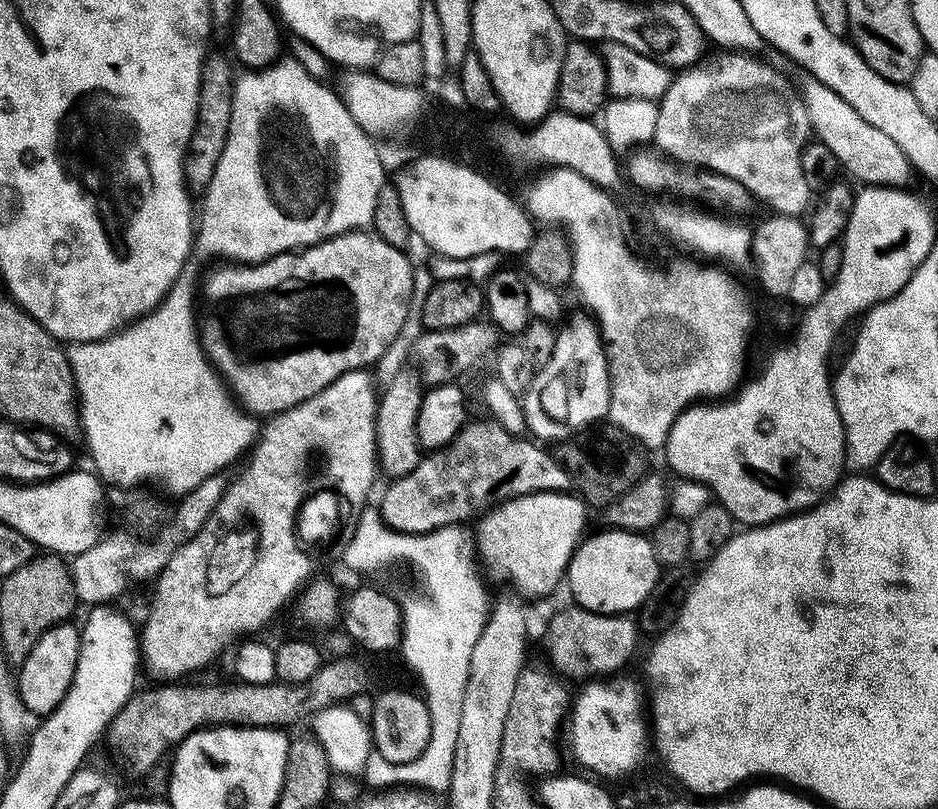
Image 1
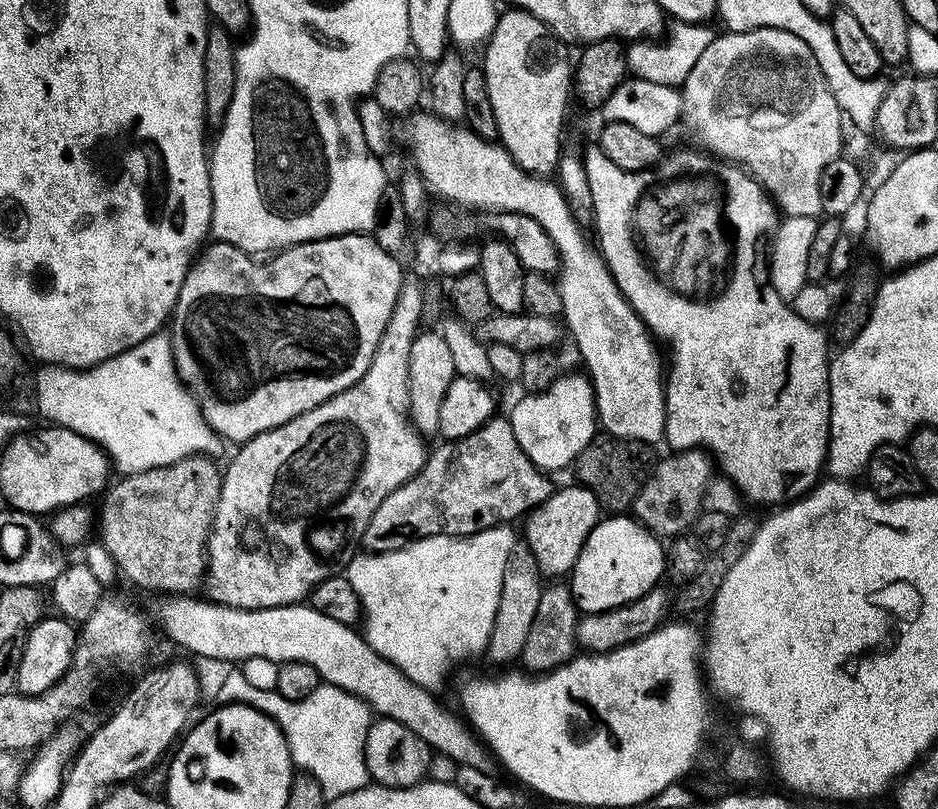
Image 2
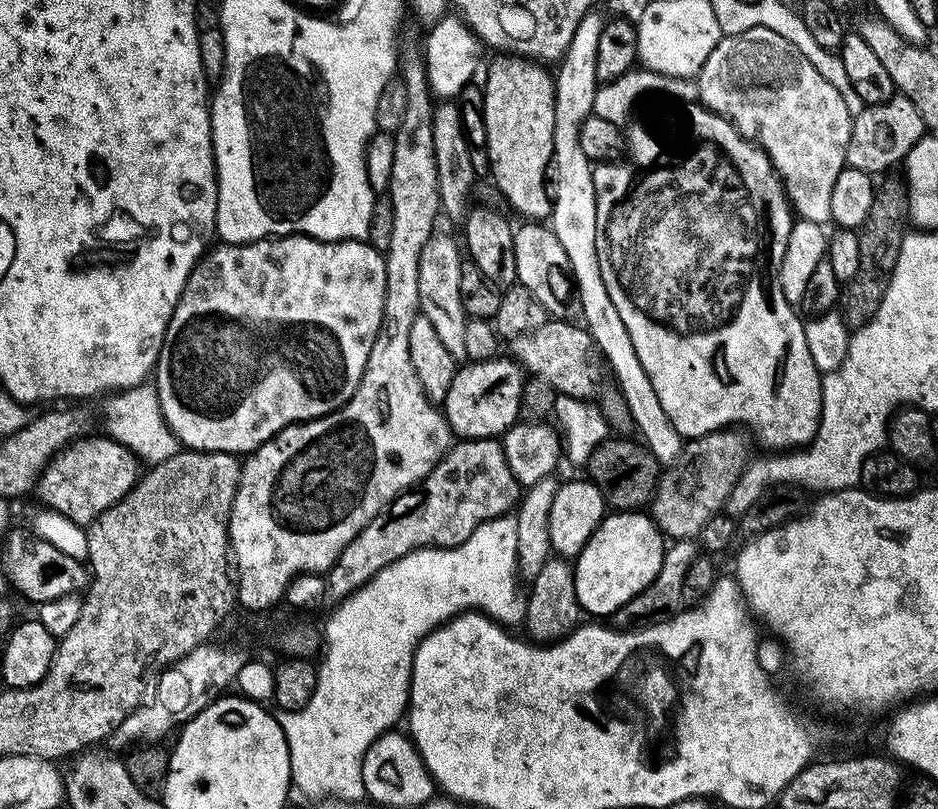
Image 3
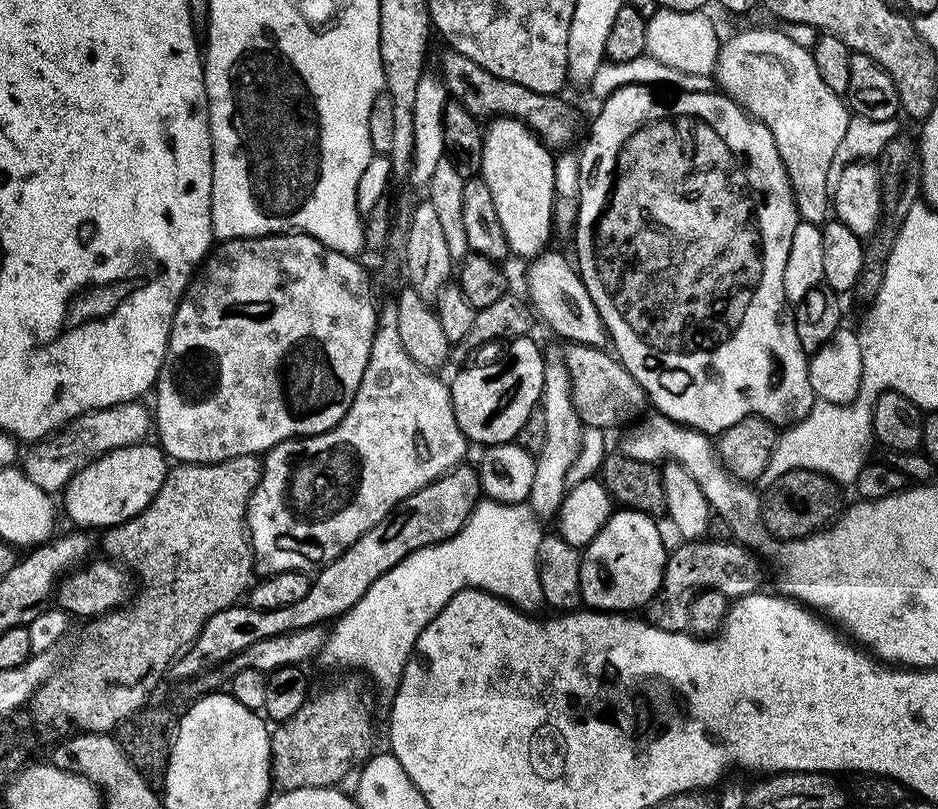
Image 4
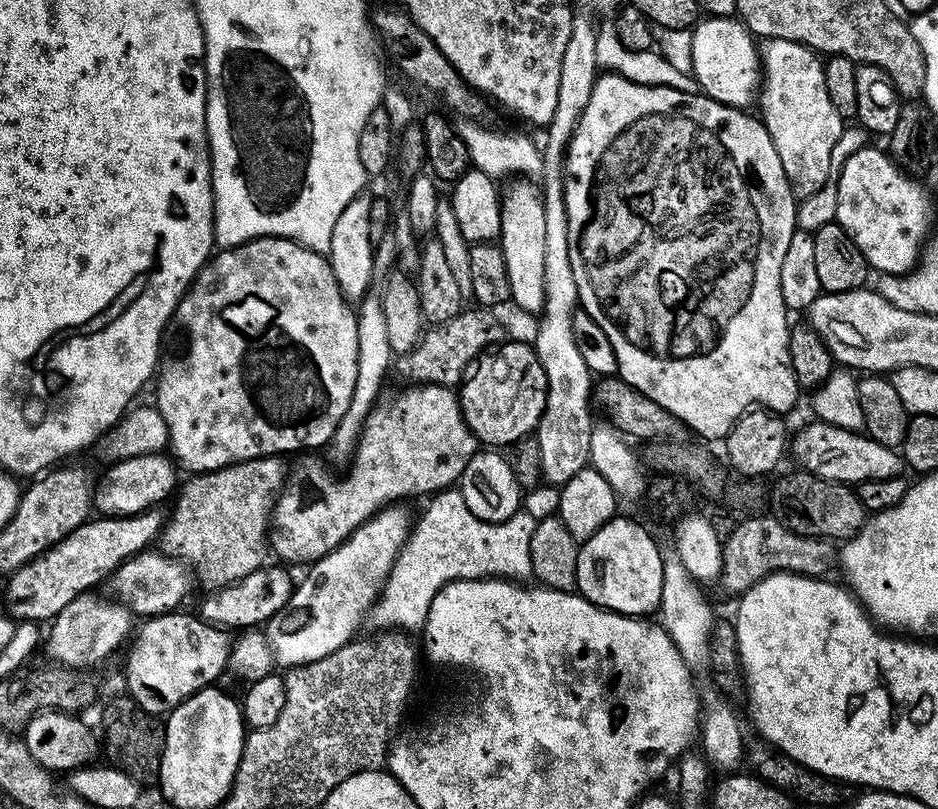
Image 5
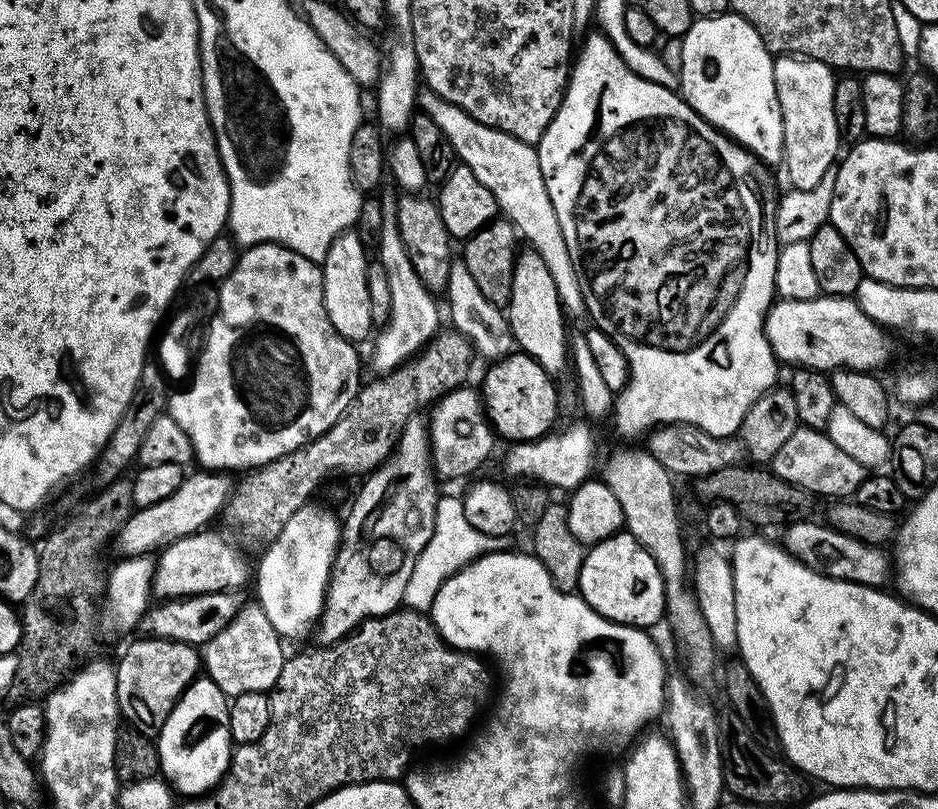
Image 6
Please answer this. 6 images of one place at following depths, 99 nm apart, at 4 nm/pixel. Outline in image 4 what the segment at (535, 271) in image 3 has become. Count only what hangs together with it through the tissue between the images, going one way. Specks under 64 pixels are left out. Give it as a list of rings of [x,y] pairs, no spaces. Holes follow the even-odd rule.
[[[553,250],[539,253],[526,272],[527,299],[535,312],[550,326],[551,330],[560,337],[568,339],[569,343],[585,344],[588,347],[605,347],[607,345],[607,332],[601,322],[593,300],[588,297],[584,281],[579,271],[568,259]]]

